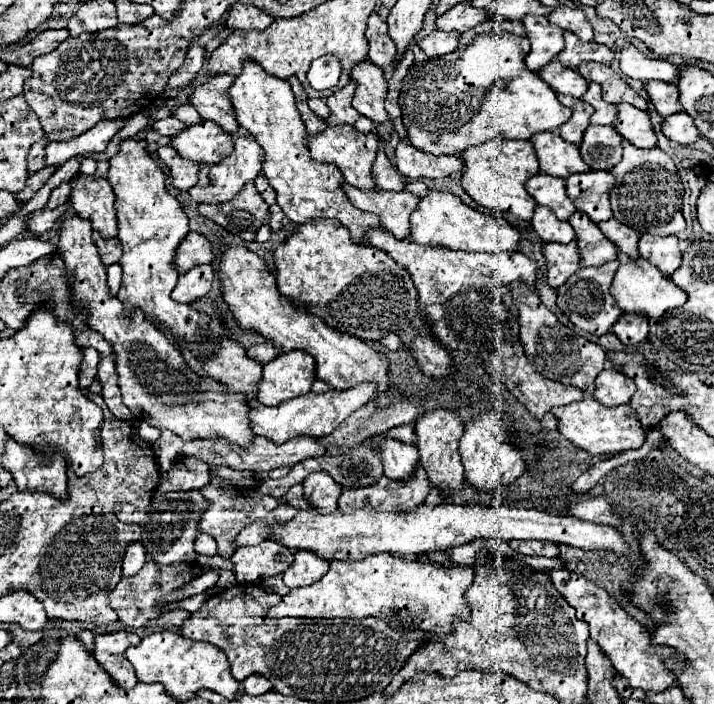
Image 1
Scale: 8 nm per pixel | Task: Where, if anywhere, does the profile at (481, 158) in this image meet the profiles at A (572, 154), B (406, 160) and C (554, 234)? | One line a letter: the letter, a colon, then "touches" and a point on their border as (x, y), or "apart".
A: touches (536, 154)
B: touches (463, 161)
C: touches (533, 213)

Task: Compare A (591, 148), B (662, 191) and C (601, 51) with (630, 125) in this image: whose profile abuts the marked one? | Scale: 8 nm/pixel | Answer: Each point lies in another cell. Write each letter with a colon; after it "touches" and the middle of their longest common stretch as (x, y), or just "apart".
A: touches (618, 131)
B: touches (637, 146)
C: apart

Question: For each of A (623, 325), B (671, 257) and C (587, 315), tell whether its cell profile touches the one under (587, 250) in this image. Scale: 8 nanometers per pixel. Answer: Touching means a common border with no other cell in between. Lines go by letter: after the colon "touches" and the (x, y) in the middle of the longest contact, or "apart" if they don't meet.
A: apart
B: apart
C: touches (598, 266)

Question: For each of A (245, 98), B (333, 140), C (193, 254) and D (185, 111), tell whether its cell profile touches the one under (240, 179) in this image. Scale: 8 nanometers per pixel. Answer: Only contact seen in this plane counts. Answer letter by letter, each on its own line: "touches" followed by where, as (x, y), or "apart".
A: touches (258, 144)
B: apart
C: apart
D: apart

